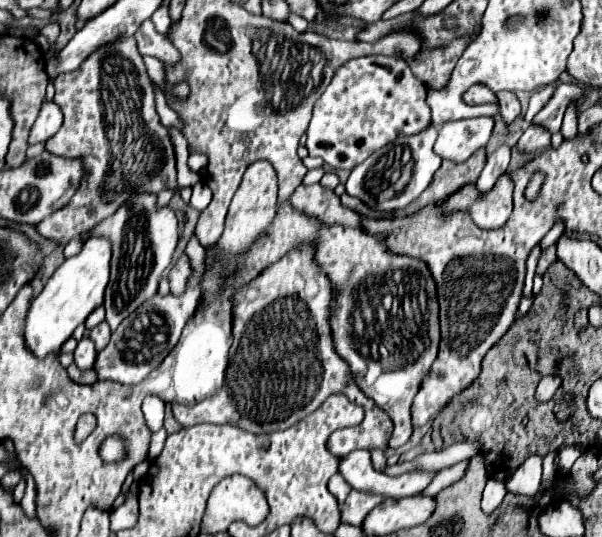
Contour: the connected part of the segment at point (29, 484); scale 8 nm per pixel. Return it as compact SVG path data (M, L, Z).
M26 470L26 492L24 492L20 506L28 516L36 518L36 482L34 482L34 476L30 474L30 470Z

